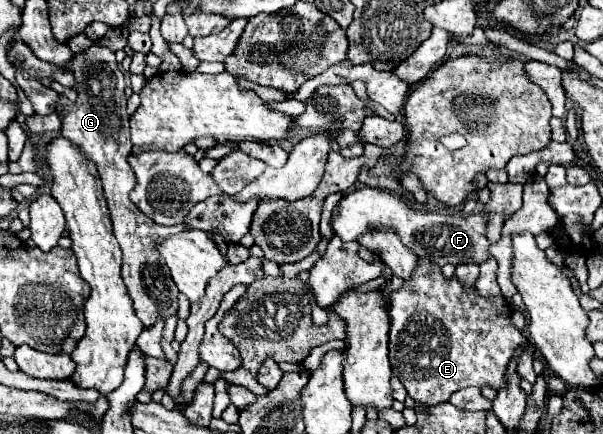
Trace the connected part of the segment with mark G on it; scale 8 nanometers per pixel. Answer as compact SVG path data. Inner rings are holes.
M91 46L63 66L63 70L75 76L73 90L77 92L77 100L71 102L67 96L59 94L57 114L61 118L61 134L71 142L83 146L87 158L93 158L99 178L103 182L107 206L111 212L113 232L123 252L123 282L133 300L135 312L145 328L153 326L157 316L171 316L177 312L177 286L169 274L167 264L159 254L159 242L171 238L177 232L183 232L183 224L179 226L161 226L147 218L137 206L131 202L129 192L135 188L135 172L129 166L127 158L131 154L131 138L129 138L129 116L127 116L127 98L125 98L125 74L115 60L115 52L103 46Z

